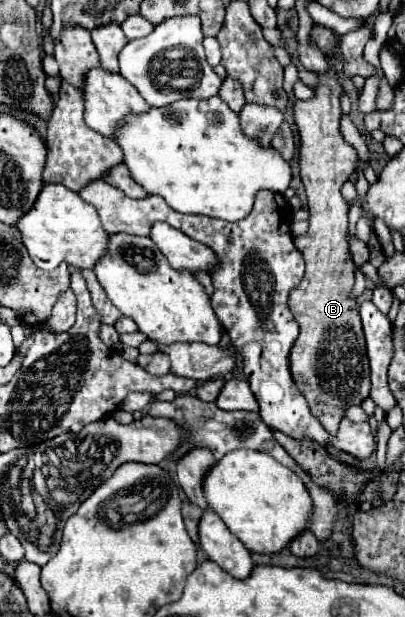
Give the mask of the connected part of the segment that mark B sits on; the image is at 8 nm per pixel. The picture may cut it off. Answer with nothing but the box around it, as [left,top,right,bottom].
[290,70,370,434]

